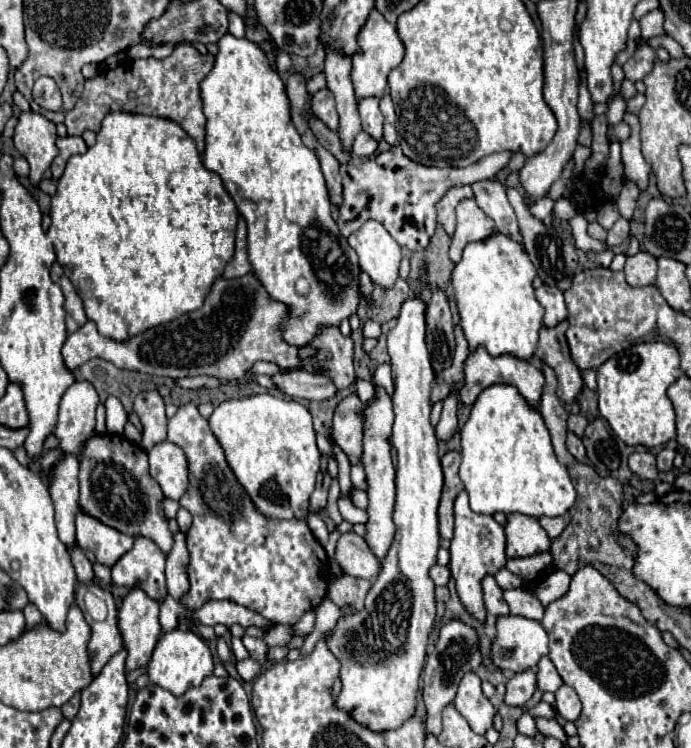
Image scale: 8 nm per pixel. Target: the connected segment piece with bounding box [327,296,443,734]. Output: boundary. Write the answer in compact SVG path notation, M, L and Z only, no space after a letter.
M421 296L407 298L401 306L397 326L387 336L389 356L391 356L391 368L393 368L393 382L395 392L391 396L393 400L393 412L395 412L395 424L393 424L393 436L391 442L397 450L397 500L395 500L395 512L393 522L397 526L395 540L383 558L381 574L373 582L367 598L365 608L361 612L349 612L343 614L337 620L337 626L327 638L327 648L341 664L341 684L343 690L335 698L335 708L345 710L351 714L351 718L369 728L371 732L387 732L397 730L407 722L415 710L417 710L417 694L419 694L419 678L425 666L425 648L427 648L427 636L435 620L435 584L429 578L429 568L437 562L437 550L441 544L439 536L439 524L437 524L437 508L443 488L443 470L437 454L437 438L435 428L431 426L431 390L435 372L429 362L429 352L425 346L425 302Z

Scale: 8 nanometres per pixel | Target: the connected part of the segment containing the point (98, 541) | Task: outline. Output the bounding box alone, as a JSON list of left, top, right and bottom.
[75,508,133,566]

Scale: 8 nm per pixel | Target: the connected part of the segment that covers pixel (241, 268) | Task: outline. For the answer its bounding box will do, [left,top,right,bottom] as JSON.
[223,218,251,278]

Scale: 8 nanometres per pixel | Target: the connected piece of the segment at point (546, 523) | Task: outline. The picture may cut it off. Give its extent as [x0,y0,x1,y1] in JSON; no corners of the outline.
[539,512,571,540]

